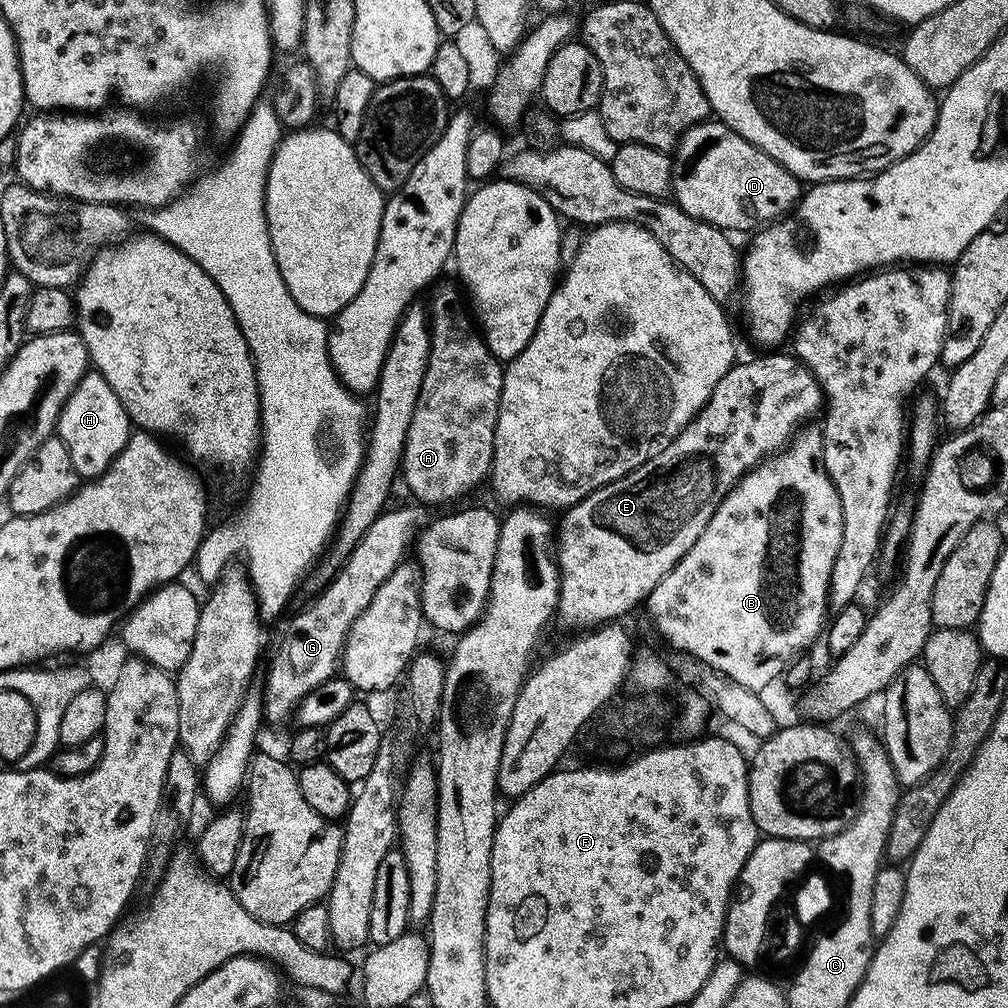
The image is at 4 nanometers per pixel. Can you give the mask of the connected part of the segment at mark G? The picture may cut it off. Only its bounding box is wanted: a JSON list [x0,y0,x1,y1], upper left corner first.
[262,503,425,725]

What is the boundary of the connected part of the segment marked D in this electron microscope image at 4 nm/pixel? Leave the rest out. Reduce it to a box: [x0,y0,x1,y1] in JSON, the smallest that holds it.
[670,118,802,234]

